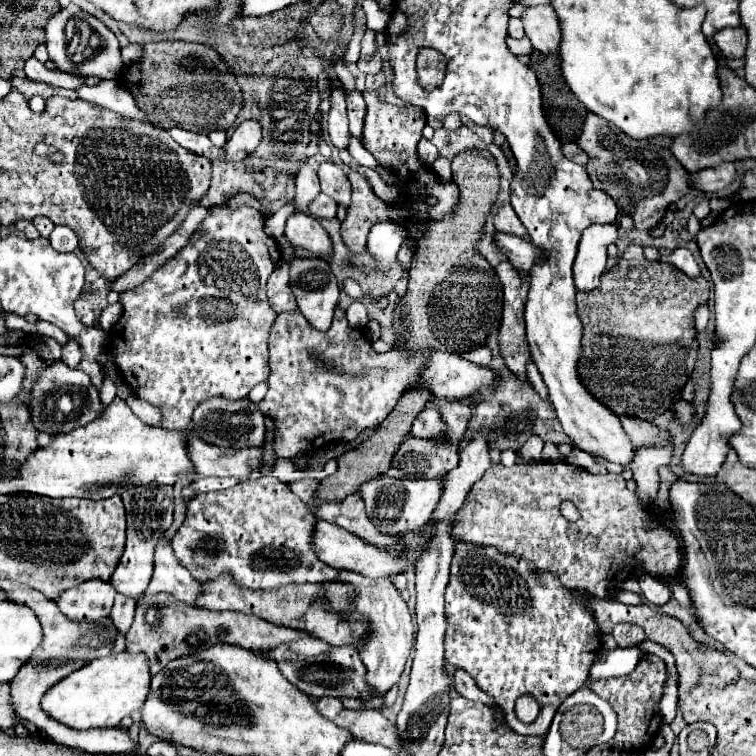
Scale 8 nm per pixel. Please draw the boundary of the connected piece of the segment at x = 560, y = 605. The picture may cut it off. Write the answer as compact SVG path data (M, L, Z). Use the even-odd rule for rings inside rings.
M459 542L455 546L451 578L445 592L445 660L453 668L461 668L473 676L477 686L505 710L507 724L517 734L545 734L553 720L553 712L557 712L557 704L585 684L589 666L601 652L603 636L589 610L591 608L581 602L577 592L569 592L553 574L537 572L523 558L507 556L491 546ZM521 696L535 698L541 708L531 724L521 722L515 714L515 700Z

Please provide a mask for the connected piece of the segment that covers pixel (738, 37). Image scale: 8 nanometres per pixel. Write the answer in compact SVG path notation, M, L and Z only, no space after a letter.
M743 26L737 28L725 28L717 32L715 36L717 46L721 48L725 58L745 58L745 48L747 48L747 32Z

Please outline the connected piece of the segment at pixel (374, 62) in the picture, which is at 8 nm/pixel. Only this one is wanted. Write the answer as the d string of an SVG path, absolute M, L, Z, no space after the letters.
M373 54L373 56L369 56L369 58L361 58L361 60L359 60L359 68L361 68L365 74L377 74L377 72L381 70L381 64L383 64L383 60L381 60L379 54Z

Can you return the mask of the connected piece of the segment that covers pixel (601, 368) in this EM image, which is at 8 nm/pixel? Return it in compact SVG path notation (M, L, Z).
M629 246L617 266L601 274L601 284L593 292L577 294L577 314L583 322L583 356L579 374L589 392L609 406L615 414L633 414L651 420L669 410L681 392L697 360L695 310L709 300L709 284L705 278L691 280L677 266L667 262L649 262L641 246Z

